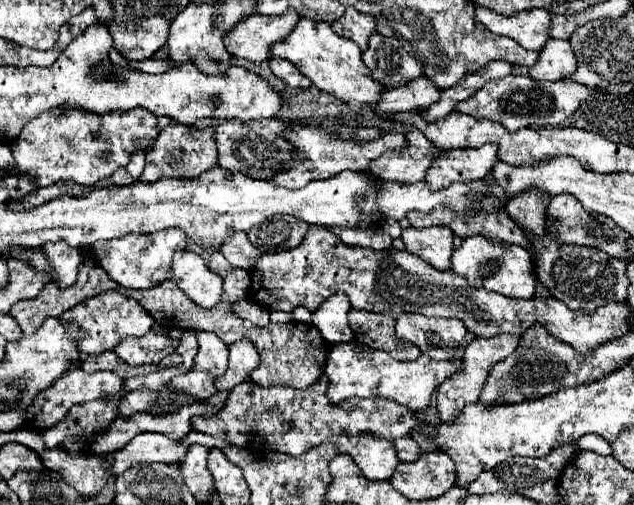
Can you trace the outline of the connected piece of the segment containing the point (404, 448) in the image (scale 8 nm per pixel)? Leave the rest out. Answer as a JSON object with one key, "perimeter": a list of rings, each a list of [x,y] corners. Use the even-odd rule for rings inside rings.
{"perimeter":[[[395,439],[393,445],[401,463],[413,463],[419,459],[419,445],[413,439]]]}

